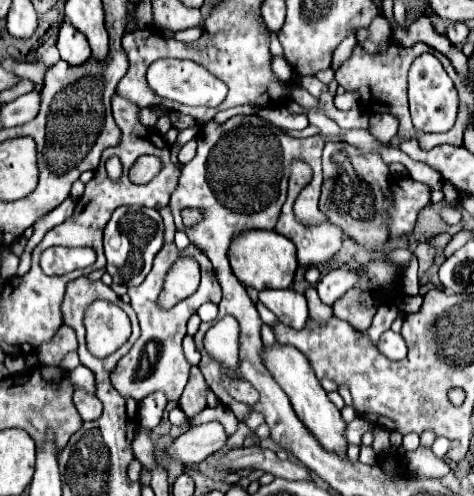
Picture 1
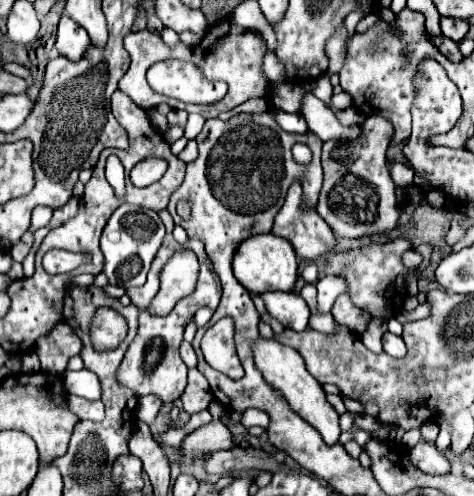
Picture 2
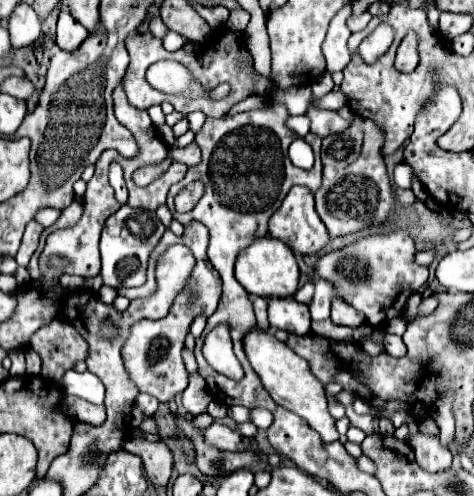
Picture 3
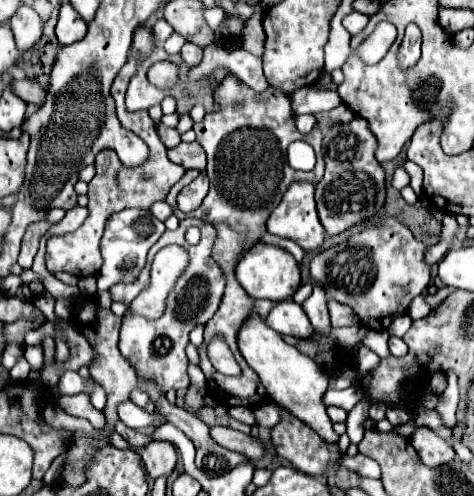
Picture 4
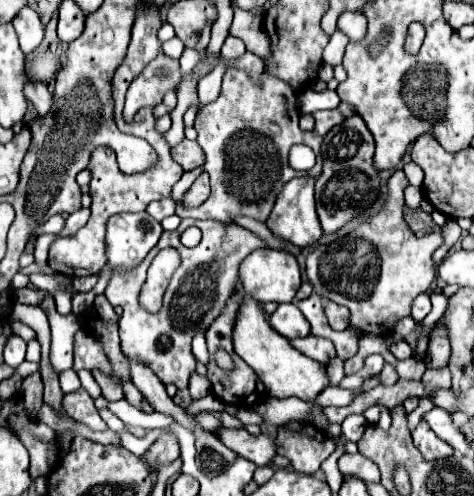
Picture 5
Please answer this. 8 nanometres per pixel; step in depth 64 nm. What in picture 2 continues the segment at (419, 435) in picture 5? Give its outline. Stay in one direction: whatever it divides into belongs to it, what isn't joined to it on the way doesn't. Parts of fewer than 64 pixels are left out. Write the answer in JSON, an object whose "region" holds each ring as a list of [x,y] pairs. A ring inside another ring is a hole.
{"region":[[[420,440],[412,450],[410,450],[412,464],[420,468],[422,472],[428,474],[448,474],[450,472],[450,460],[446,458],[444,452],[436,448],[436,444],[430,444],[426,440]]]}

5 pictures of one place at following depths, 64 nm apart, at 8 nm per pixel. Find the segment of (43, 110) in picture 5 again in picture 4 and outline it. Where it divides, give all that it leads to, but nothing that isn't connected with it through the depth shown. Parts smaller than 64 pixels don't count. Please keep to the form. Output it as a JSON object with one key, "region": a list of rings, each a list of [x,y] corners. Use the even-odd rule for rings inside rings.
{"region":[[[16,80],[14,82],[14,92],[24,100],[24,102],[32,102],[32,104],[36,104],[38,108],[44,104],[44,100],[46,100],[46,90],[38,84],[38,82],[34,82],[34,80]]]}

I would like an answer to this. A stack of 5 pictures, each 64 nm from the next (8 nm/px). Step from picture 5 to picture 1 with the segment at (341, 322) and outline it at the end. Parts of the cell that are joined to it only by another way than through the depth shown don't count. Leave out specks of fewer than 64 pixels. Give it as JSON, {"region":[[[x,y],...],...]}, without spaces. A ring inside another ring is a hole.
{"region":[[[352,288],[342,298],[334,302],[334,316],[340,320],[346,320],[356,330],[364,332],[368,330],[374,314],[376,314],[376,298]]]}

